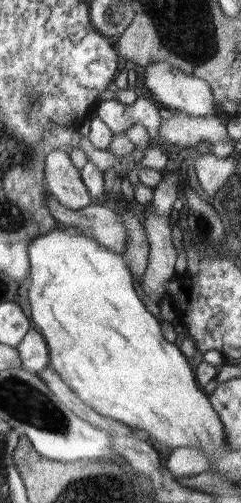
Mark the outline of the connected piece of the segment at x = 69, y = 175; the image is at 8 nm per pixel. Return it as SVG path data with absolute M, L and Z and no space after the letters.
M51 149L45 159L44 179L48 193L55 197L61 205L71 210L84 209L91 203L87 189L81 180L79 170L71 162L70 156L64 149Z

